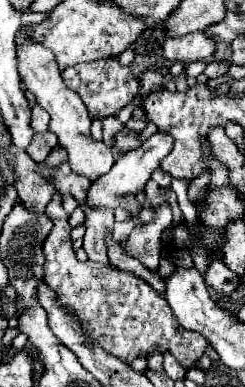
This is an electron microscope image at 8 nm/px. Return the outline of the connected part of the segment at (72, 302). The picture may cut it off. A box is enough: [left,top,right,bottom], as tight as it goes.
[43,192,207,368]

